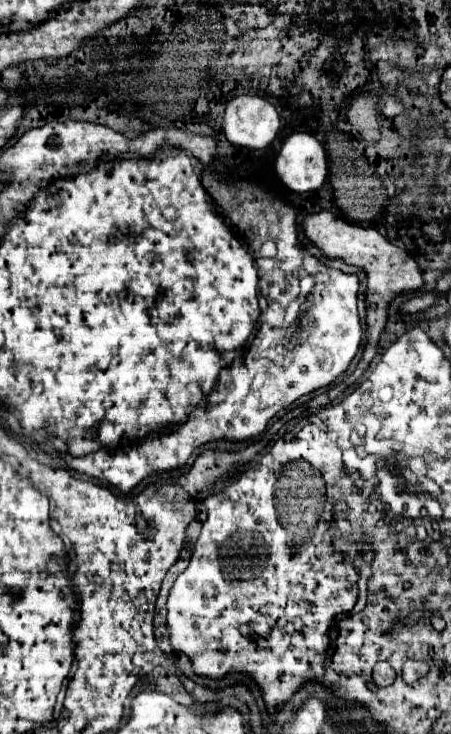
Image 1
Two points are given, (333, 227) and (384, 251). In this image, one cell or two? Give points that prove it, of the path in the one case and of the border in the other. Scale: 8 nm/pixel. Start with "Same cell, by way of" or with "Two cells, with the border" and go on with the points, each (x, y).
Same cell, by way of (362, 250)

